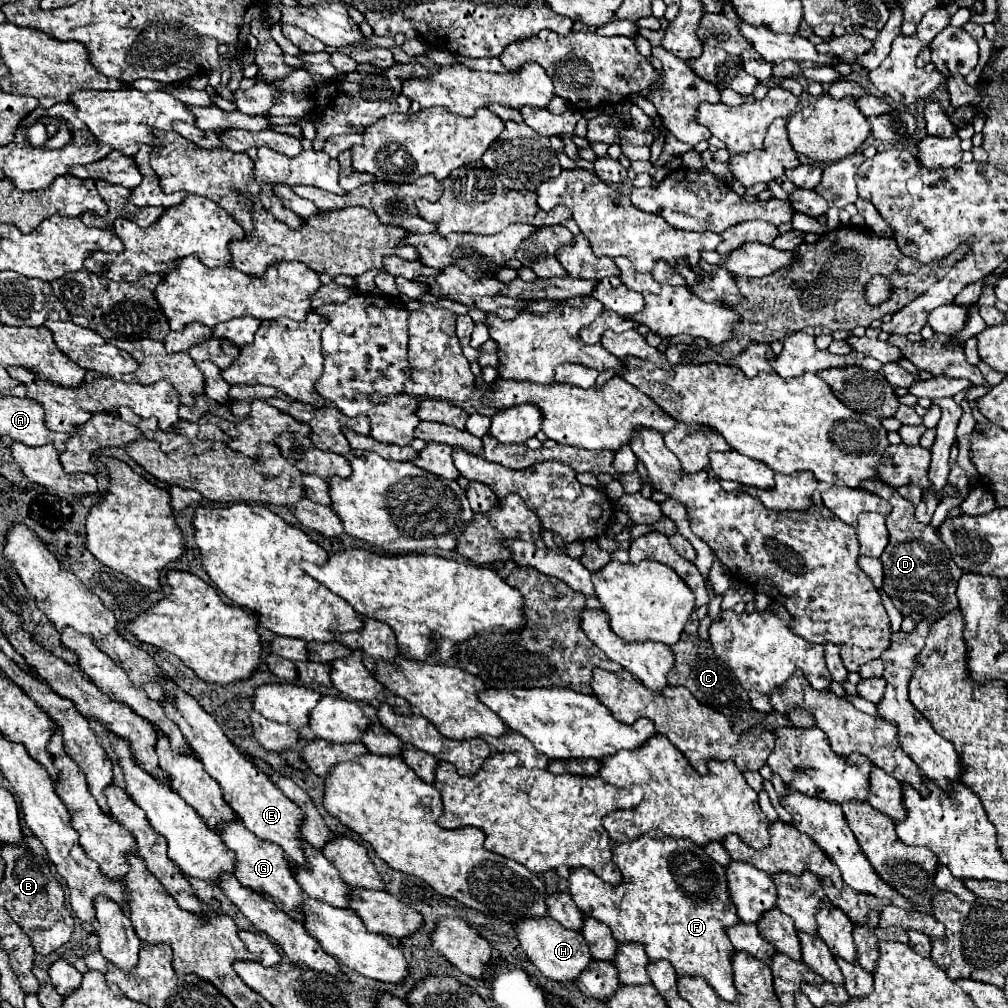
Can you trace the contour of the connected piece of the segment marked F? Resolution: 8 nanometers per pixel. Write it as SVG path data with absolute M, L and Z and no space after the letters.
M648 832L638 840L612 848L612 860L622 872L622 882L612 886L588 868L570 868L568 890L584 916L604 922L616 942L638 942L650 960L666 958L678 976L704 976L716 994L728 1002L738 992L732 984L732 944L726 928L738 924L736 908L728 898L724 866L716 864L688 838L670 838Z

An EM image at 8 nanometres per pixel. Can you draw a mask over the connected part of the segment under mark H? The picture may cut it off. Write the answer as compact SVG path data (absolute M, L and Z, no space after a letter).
M550 916L522 918L514 924L514 930L516 930L516 938L518 938L522 950L526 952L528 960L550 980L572 982L592 960L584 936L580 936L580 932L576 932L576 930L562 928Z

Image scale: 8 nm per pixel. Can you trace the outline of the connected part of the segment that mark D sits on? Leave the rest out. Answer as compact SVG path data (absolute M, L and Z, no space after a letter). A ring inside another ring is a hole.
M872 478L862 484L864 490L884 498L890 502L892 512L886 516L886 528L888 528L888 546L884 548L880 560L884 564L884 582L882 588L892 598L894 606L902 612L902 616L910 616L914 622L920 620L920 616L928 616L928 620L940 620L948 612L952 612L958 606L956 600L956 588L958 580L962 576L960 568L952 562L952 556L944 544L940 544L940 538L936 536L936 528L928 524L920 524L914 518L914 506L904 500L890 484ZM924 582L924 588L918 588Z

